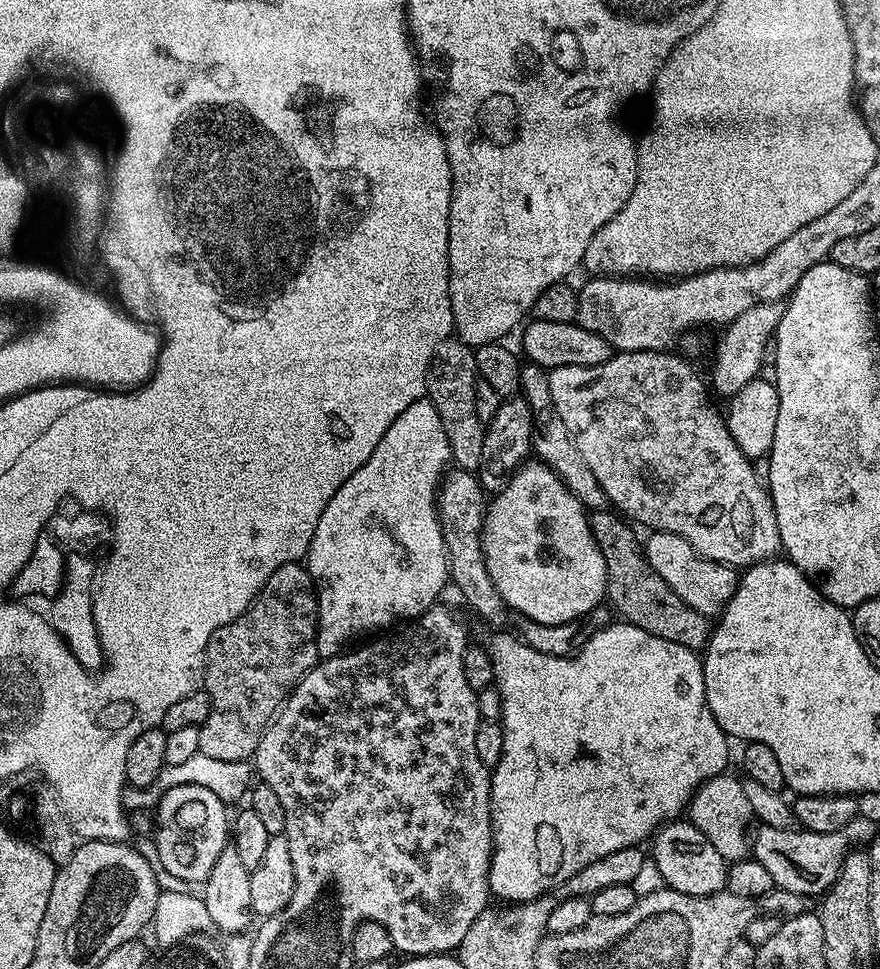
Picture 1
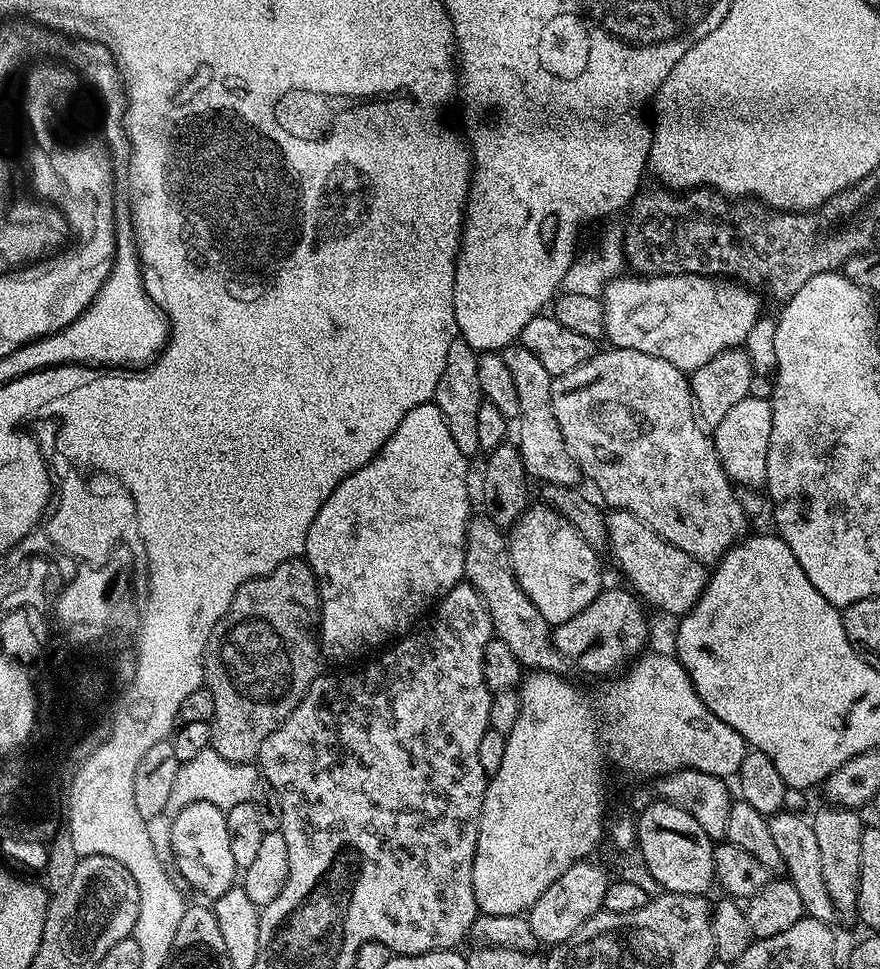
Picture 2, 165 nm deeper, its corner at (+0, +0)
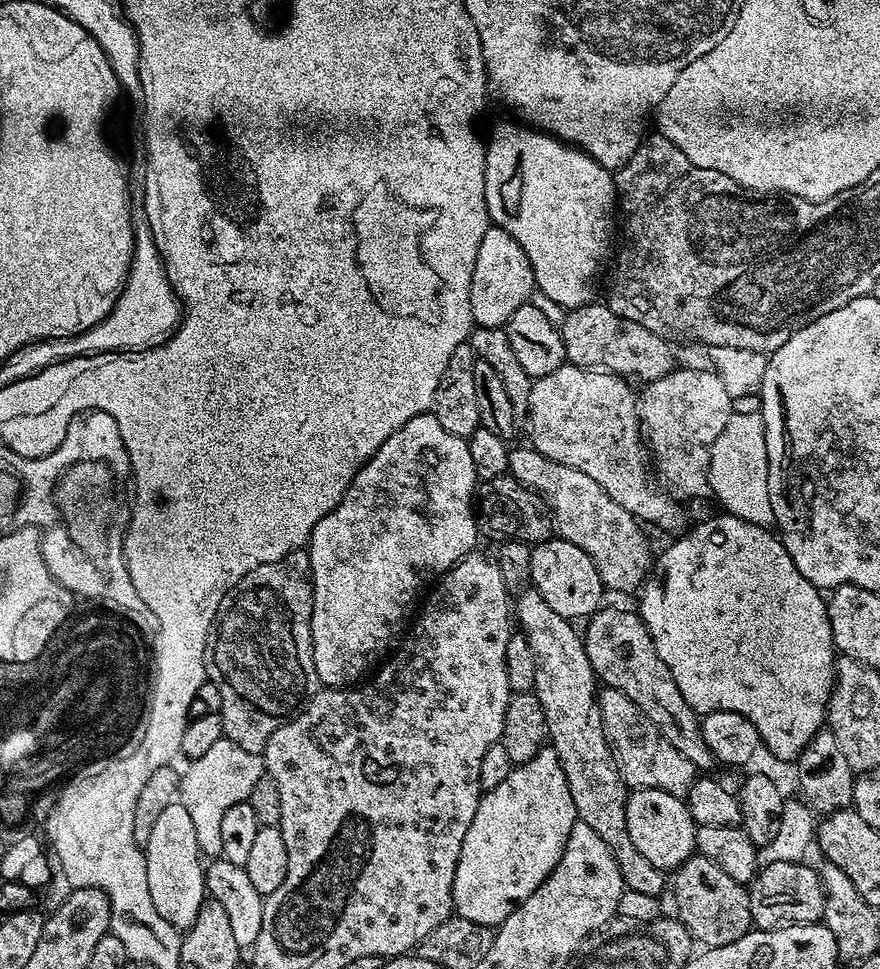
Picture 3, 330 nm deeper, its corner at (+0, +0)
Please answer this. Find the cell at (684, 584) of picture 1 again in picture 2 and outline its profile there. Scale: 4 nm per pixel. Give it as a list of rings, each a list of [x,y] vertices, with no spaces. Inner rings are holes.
[[[612,510],[606,516],[606,541],[620,572],[629,580],[631,591],[645,605],[653,604],[673,618],[679,618],[689,612],[704,592],[710,575],[709,569],[700,564],[690,554],[678,550],[670,542],[654,534],[641,520],[634,518],[629,512]]]

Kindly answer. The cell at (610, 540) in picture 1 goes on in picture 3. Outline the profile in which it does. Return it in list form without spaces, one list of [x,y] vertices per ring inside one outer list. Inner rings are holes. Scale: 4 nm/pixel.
[[[510,474],[479,481],[474,493],[474,515],[479,535],[489,536],[492,540],[497,539],[496,541],[501,538],[523,540],[525,544],[535,546],[549,539],[554,532],[552,509],[547,500]]]

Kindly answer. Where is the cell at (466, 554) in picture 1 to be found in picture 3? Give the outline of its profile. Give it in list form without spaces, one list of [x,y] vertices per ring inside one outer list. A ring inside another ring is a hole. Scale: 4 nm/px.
[[[528,586],[514,600],[514,620],[524,633],[530,650],[534,650],[538,702],[546,714],[550,747],[558,754],[558,762],[574,798],[574,810],[579,823],[594,830],[597,841],[608,847],[624,888],[658,897],[666,888],[666,874],[656,868],[634,847],[630,830],[626,830],[626,802],[629,788],[620,777],[620,768],[602,726],[602,710],[598,695],[598,681],[586,658],[586,650],[577,625],[557,614],[538,590]]]

